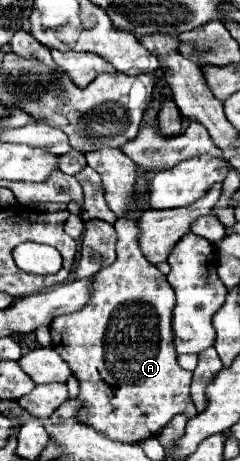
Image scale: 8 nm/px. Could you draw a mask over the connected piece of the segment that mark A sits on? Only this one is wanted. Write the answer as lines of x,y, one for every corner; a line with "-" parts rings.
143,174
135,180
133,202
135,208
125,212
125,216
117,218
117,260
99,270
93,282
93,296
85,308
73,314
63,314
51,322
51,338
53,348
67,360
73,370
73,376
79,380
79,410
73,416
75,422
87,424
101,432
103,436
123,442
123,444
139,444
147,438
157,436
177,414
185,418
197,416
195,404
189,396
191,372
183,370
177,364
177,352
173,346
173,330
171,330
171,310
175,304
175,292
169,286
167,278
143,256
139,248
139,212
143,210
139,204
147,198
147,178

